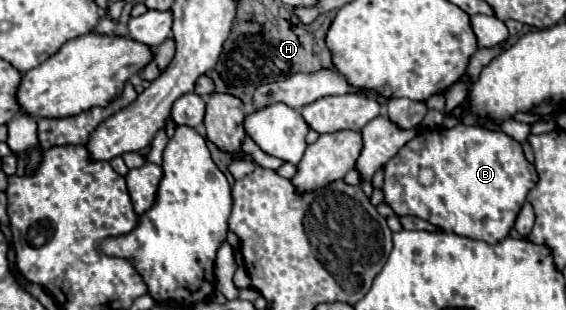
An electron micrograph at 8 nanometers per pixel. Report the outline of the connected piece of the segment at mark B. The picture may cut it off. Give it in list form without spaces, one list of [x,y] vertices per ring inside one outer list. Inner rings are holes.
[[[458,124],[454,128],[418,130],[418,134],[408,144],[404,144],[404,148],[400,148],[400,152],[390,162],[386,162],[382,192],[384,192],[384,202],[398,216],[406,216],[406,214],[418,216],[446,232],[480,238],[490,244],[496,244],[508,236],[526,200],[526,194],[530,192],[530,188],[536,186],[536,180],[538,180],[536,168],[526,160],[520,142],[516,142],[502,130]],[[422,168],[432,170],[432,178],[428,182],[418,180]]]

